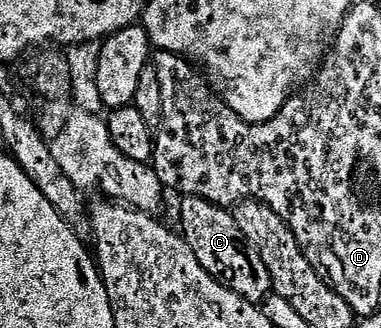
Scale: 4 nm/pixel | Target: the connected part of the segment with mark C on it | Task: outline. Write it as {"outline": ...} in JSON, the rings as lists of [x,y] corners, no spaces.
{"outline":[[[185,196],[180,202],[179,232],[208,274],[247,301],[263,303],[273,296],[270,271],[266,271],[266,263],[262,263],[262,255],[258,255],[250,239],[242,235],[235,216],[204,198]]]}

